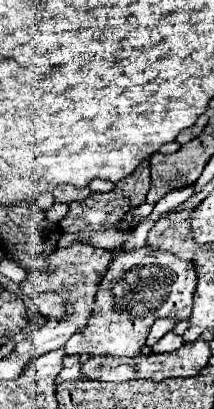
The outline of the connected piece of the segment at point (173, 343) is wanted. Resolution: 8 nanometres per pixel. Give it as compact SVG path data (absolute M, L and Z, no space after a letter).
M169 332L169 334L165 334L151 350L153 352L157 352L157 354L163 354L163 352L171 352L171 350L177 350L179 346L183 344L183 338L181 336L177 336L175 332Z

